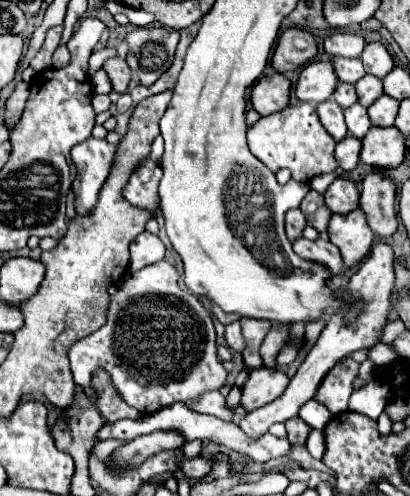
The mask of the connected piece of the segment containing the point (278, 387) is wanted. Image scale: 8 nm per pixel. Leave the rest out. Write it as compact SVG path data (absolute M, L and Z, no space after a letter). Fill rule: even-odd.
M256 368L250 372L248 382L242 388L242 408L246 412L274 402L288 386L288 376L278 368Z

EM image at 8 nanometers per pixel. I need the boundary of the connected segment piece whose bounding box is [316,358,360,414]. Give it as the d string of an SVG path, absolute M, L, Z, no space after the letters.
M344 358L322 380L316 396L322 404L328 406L328 410L334 410L334 414L348 410L352 380L358 376L358 368L360 368L358 362L354 362L352 358Z

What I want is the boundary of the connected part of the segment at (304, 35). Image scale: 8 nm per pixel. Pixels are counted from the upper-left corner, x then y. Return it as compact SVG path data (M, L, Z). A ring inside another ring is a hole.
M288 28L278 38L276 50L272 54L272 66L276 72L284 74L308 64L318 52L316 38L300 28Z

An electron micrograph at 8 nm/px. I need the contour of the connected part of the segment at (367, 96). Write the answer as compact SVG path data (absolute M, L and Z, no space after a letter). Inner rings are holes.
M366 74L364 78L360 78L360 80L356 82L356 92L358 92L358 102L360 102L364 108L368 108L374 100L378 100L380 94L384 94L384 92L382 92L382 80L376 78L376 76Z

